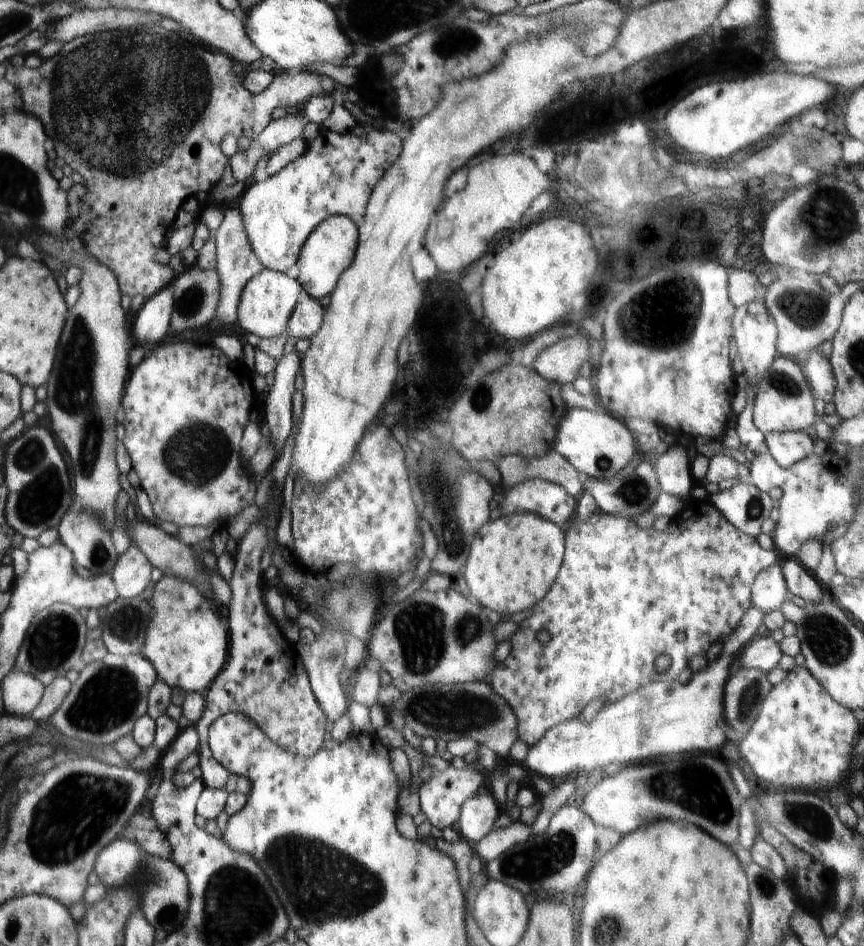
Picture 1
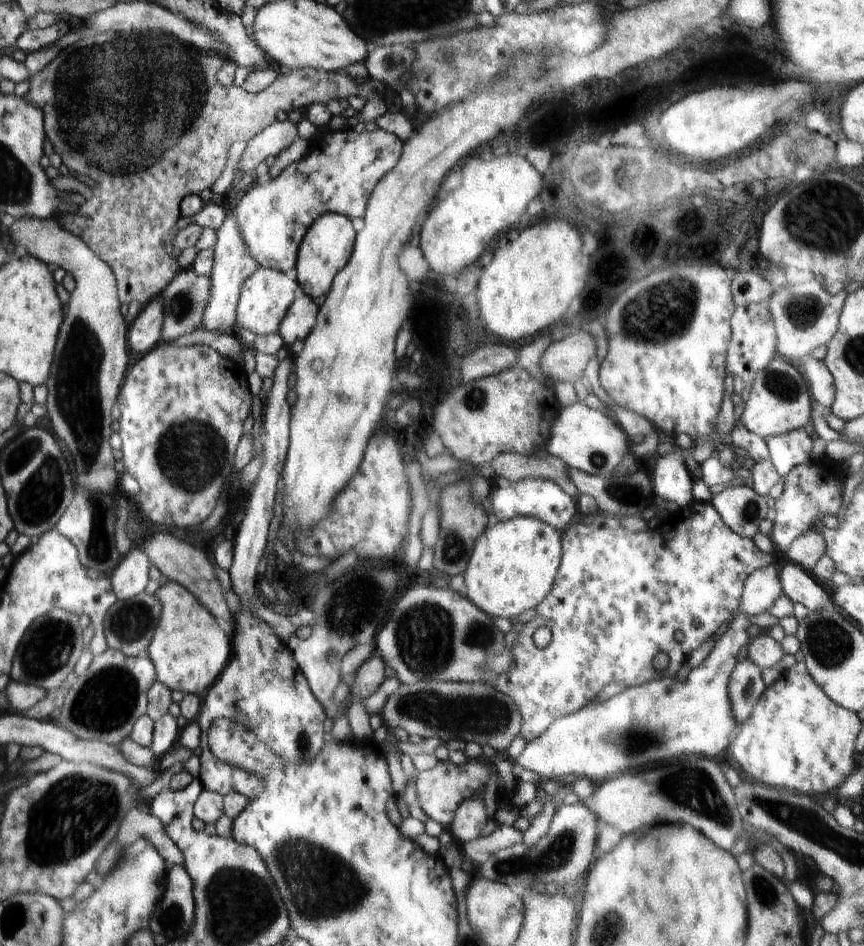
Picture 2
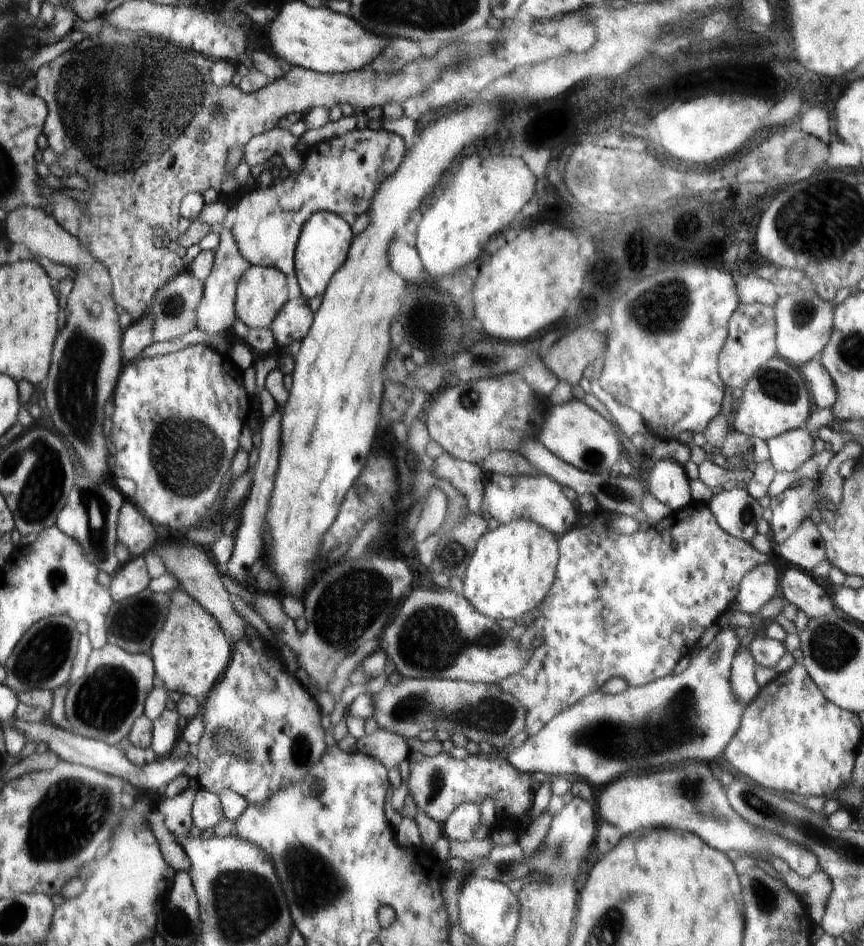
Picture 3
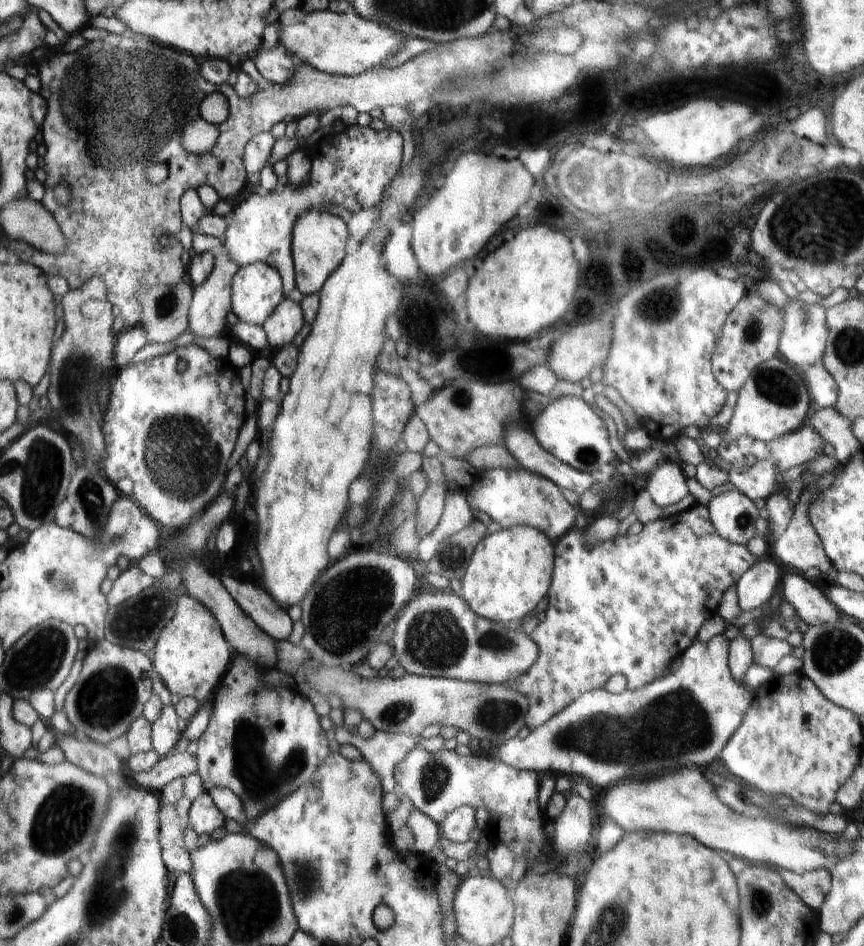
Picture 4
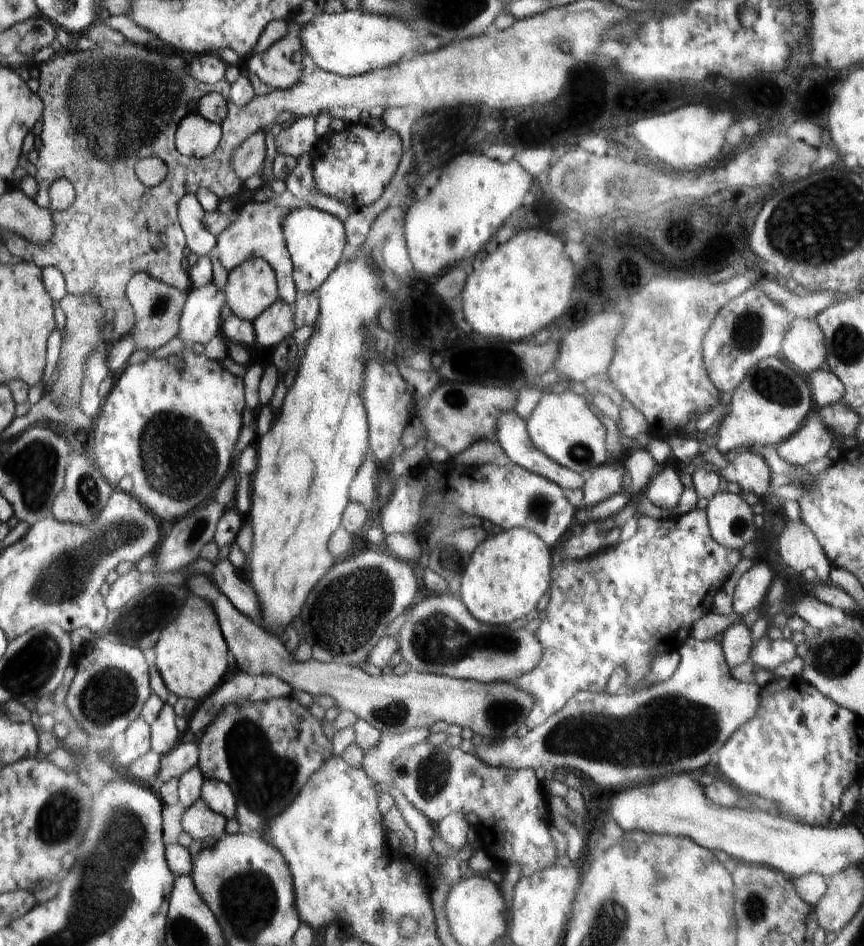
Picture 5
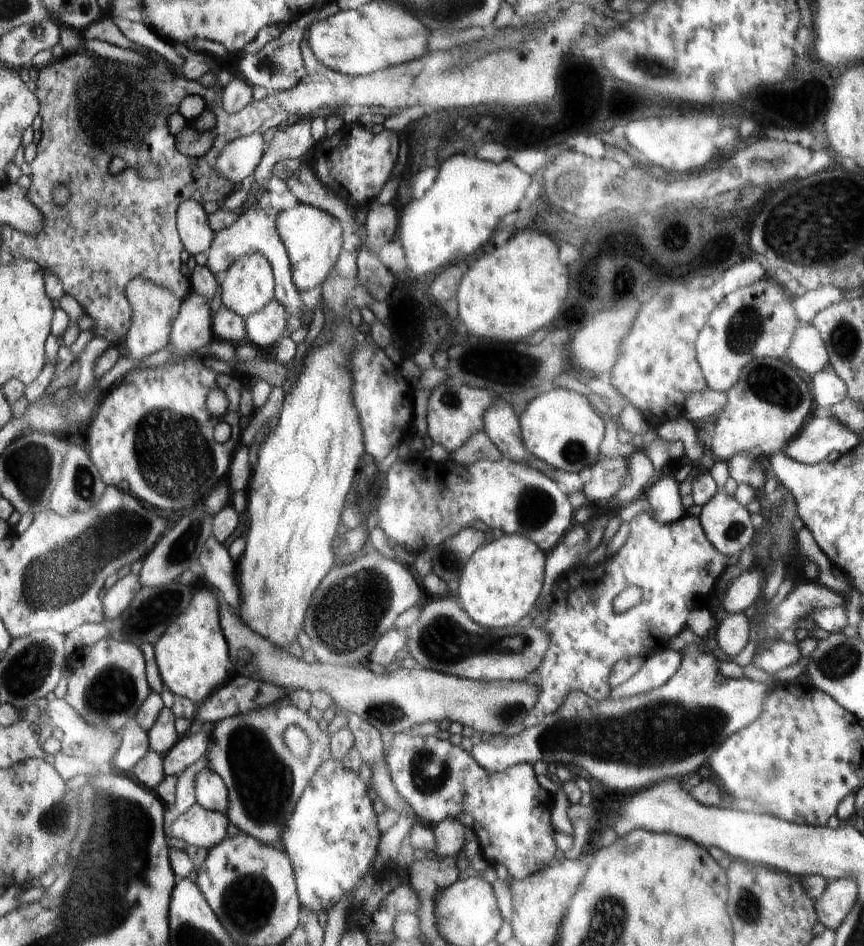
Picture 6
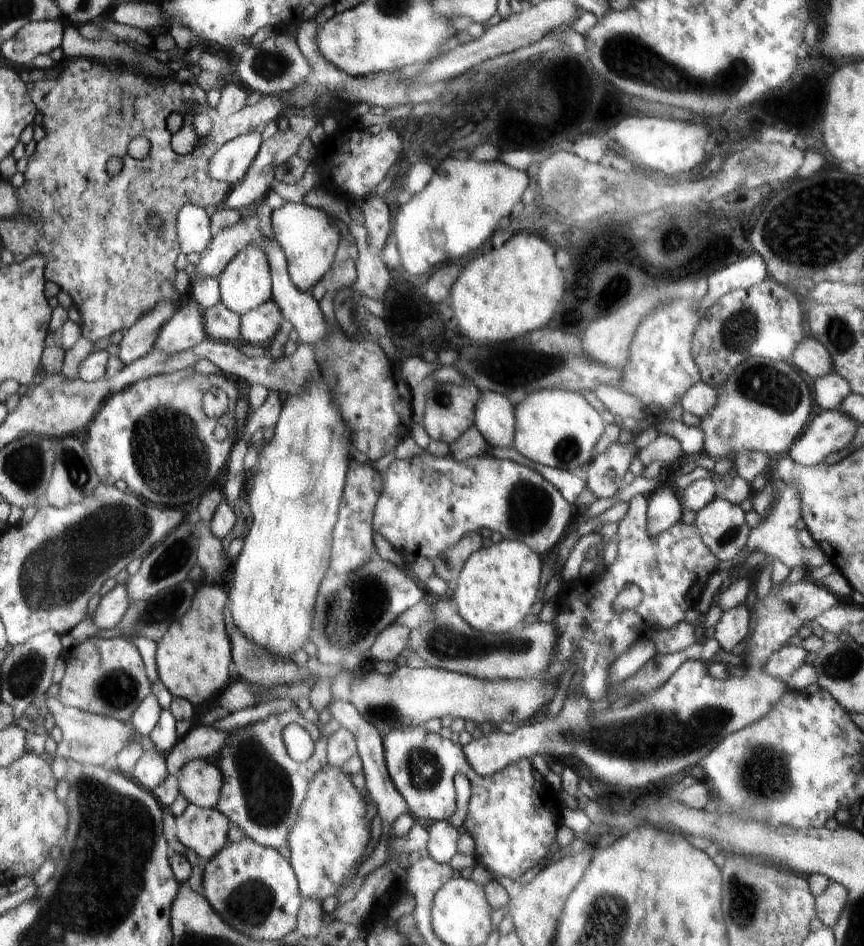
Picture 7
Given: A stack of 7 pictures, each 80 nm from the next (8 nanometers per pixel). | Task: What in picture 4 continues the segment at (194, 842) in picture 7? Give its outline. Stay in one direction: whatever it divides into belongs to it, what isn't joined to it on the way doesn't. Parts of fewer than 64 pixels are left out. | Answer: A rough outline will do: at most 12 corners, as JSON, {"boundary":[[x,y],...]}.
{"boundary":[[206,790],[189,812],[196,834],[211,834],[225,818]]}

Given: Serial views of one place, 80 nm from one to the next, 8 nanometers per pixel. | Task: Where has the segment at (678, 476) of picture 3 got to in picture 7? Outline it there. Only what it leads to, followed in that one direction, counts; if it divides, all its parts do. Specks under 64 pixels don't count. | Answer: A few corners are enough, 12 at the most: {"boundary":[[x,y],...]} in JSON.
{"boundary":[[672,487],[648,498],[650,538],[681,522],[682,508]]}

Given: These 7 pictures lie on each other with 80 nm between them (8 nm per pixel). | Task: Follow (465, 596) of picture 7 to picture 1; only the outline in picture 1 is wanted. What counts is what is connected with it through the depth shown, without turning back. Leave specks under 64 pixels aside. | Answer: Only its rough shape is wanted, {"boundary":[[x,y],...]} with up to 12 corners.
{"boundary":[[531,512],[476,532],[462,571],[498,614],[530,610],[565,533]]}

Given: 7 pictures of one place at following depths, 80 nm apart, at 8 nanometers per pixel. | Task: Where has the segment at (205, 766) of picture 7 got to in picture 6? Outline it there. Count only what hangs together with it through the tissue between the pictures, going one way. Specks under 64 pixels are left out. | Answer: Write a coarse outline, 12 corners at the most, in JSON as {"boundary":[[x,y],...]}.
{"boundary":[[209,766],[194,780],[196,803],[226,815],[228,790]]}

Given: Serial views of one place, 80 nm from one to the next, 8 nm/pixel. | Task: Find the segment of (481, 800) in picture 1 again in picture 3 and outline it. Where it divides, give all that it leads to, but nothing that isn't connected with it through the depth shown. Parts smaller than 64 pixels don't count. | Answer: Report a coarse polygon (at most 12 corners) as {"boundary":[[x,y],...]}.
{"boundary":[[460,804],[442,824],[449,841],[470,841],[480,823],[476,804]]}

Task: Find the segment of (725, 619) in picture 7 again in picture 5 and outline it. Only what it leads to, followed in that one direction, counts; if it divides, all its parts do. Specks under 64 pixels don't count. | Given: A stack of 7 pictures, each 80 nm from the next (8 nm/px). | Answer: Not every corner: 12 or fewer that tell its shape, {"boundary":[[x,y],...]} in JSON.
{"boundary":[[744,620],[720,637],[729,668],[745,664],[753,642]]}

